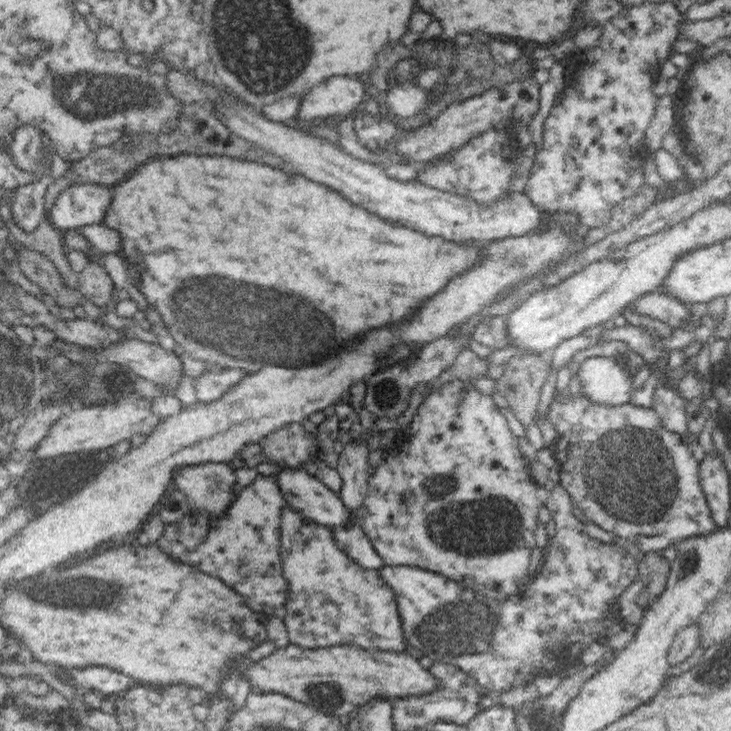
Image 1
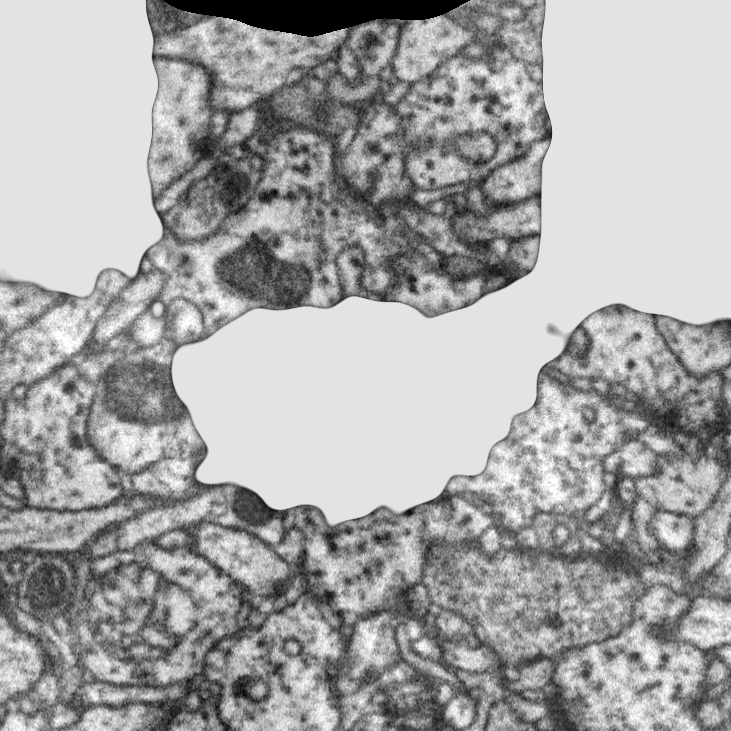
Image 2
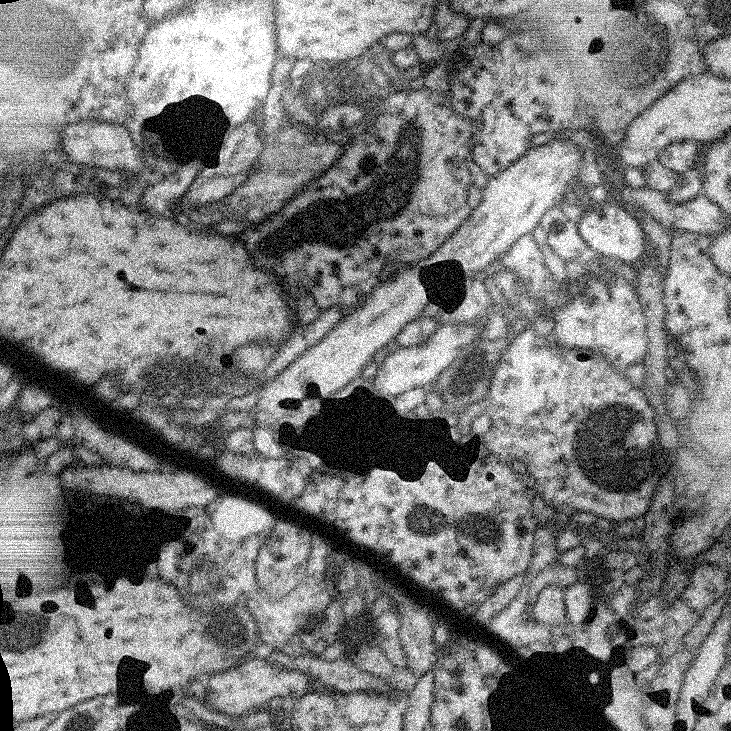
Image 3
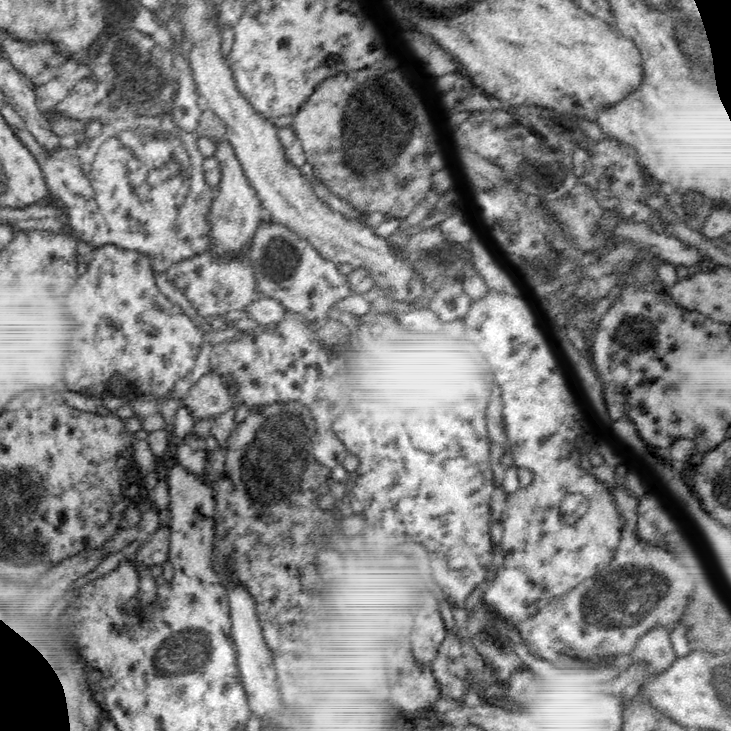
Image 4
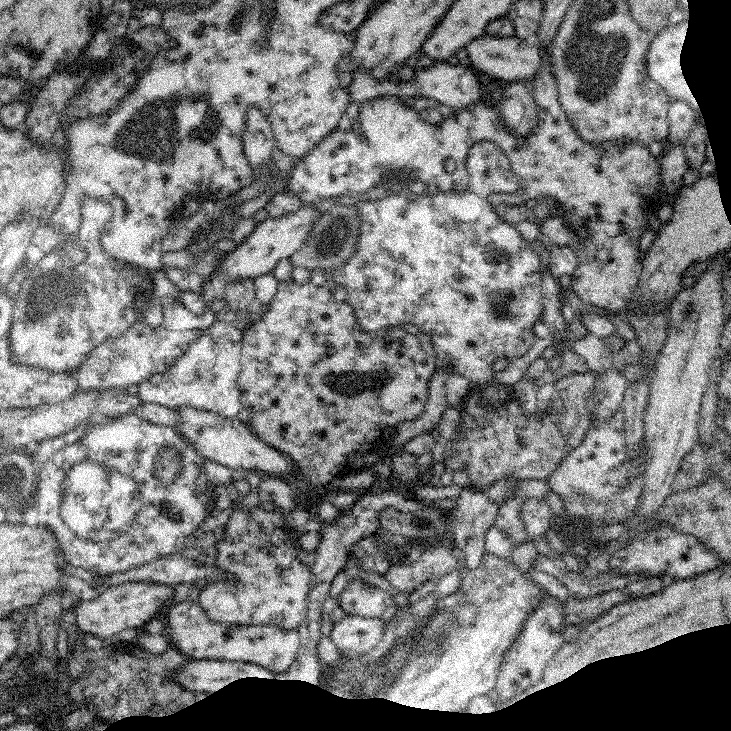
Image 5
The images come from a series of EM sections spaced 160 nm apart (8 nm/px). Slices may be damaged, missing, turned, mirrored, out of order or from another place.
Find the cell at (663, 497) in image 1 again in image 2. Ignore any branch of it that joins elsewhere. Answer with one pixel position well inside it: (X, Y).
(524, 442)

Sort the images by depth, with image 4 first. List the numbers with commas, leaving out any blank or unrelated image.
4, 2, 5, 3, 1

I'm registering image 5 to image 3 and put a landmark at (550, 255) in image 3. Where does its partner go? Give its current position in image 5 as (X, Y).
(420, 115)

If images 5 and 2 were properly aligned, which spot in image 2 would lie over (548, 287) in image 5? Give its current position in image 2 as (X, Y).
(618, 477)

